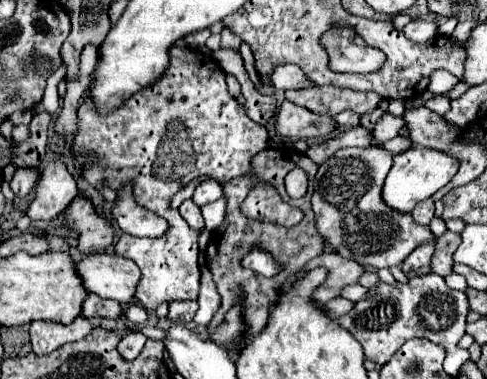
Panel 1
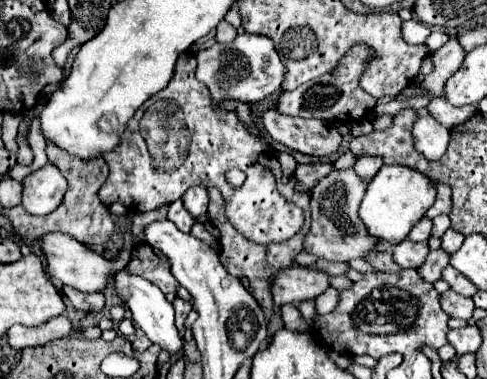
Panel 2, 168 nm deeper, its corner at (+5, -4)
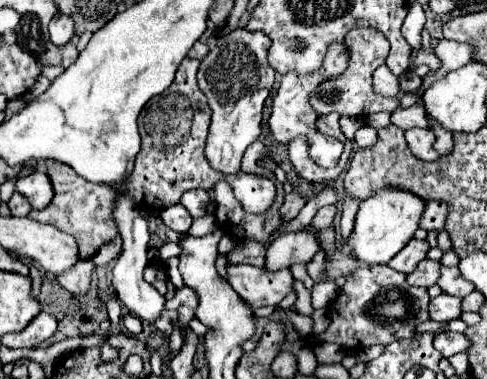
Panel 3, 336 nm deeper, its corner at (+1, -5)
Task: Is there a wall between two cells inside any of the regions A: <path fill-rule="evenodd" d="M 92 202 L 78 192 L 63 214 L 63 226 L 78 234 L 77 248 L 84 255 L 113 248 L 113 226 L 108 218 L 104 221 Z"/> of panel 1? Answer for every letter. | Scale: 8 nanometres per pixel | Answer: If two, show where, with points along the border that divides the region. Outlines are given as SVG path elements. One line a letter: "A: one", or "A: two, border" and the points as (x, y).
A: one

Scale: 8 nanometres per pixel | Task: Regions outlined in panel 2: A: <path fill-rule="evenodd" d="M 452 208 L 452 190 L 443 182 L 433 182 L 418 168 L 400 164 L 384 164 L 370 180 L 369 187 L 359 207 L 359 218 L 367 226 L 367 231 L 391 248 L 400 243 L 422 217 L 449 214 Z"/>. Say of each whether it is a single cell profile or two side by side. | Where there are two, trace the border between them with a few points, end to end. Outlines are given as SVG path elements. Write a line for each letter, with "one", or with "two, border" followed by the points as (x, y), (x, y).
A: two, border (436, 182), (435, 197), (425, 211), (424, 216)

